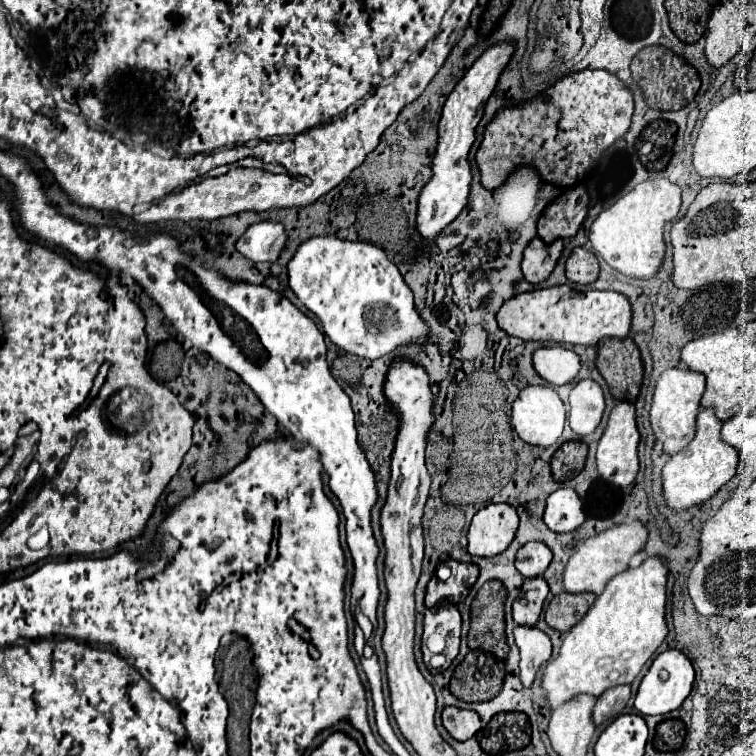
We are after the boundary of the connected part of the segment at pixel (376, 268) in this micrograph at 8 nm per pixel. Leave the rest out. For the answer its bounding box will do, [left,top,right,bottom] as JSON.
[287,236,429,360]

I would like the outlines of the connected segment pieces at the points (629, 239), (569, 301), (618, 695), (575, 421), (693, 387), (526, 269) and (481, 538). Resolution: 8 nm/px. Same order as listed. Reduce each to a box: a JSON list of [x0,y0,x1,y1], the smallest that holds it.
[[589,180,681,278],[497,286,631,346],[593,686,631,726],[569,380,605,436],[649,368,705,456],[523,238,563,284],[467,504,519,558]]

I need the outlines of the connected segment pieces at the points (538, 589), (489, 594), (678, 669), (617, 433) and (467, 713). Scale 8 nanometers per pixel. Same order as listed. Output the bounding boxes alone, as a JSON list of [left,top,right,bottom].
[[513,576,547,626],[467,582,509,660],[635,650,695,714],[597,400,639,486],[441,706,481,740]]

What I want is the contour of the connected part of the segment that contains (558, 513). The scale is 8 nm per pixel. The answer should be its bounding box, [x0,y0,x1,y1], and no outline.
[543,488,585,532]

